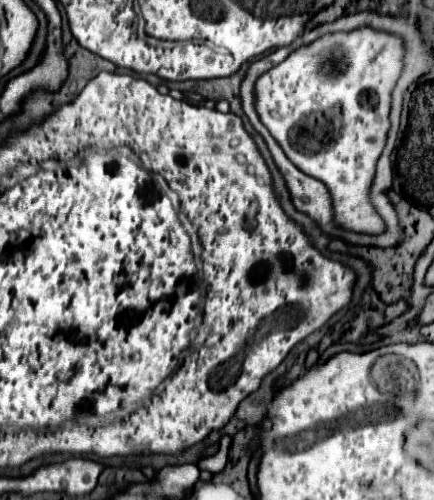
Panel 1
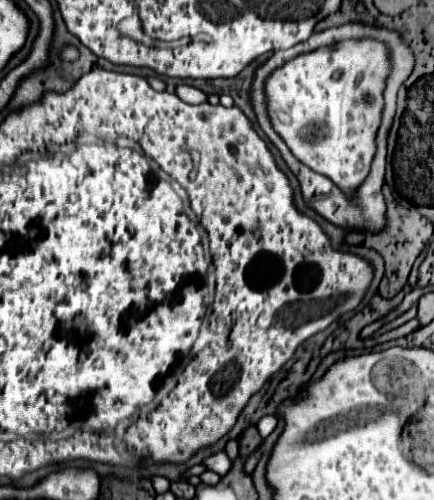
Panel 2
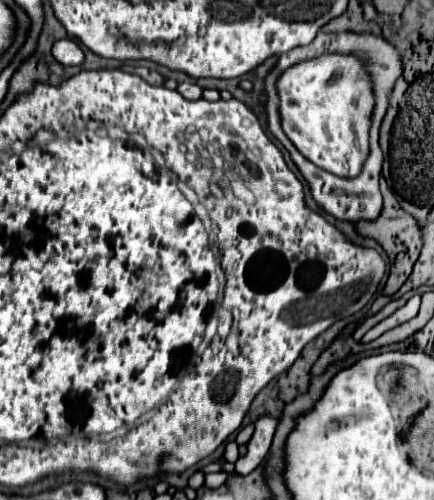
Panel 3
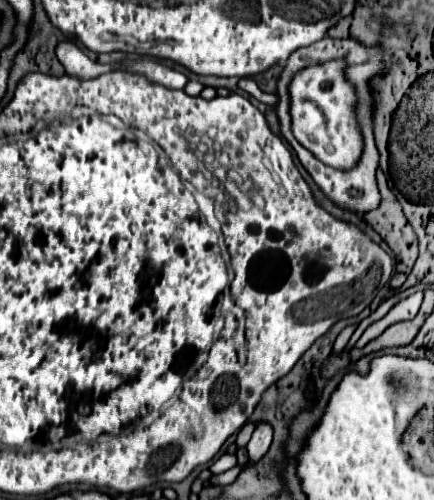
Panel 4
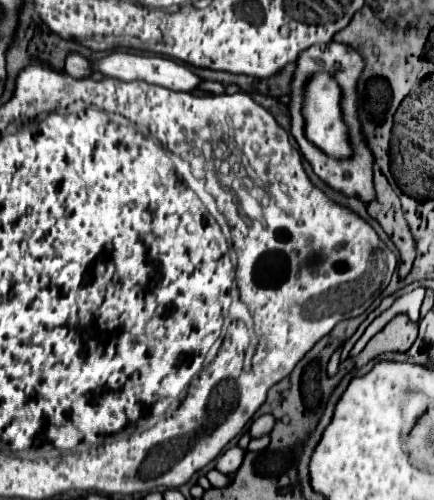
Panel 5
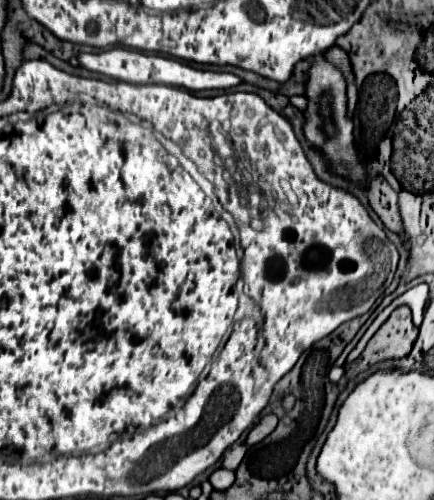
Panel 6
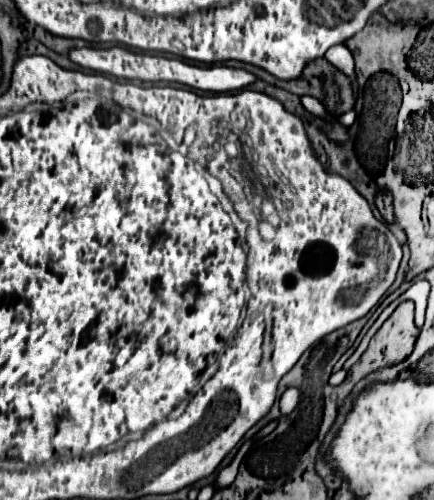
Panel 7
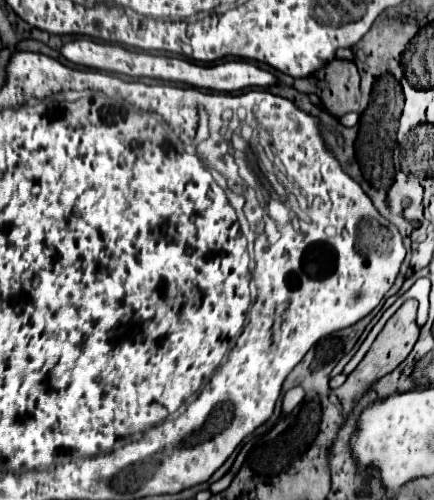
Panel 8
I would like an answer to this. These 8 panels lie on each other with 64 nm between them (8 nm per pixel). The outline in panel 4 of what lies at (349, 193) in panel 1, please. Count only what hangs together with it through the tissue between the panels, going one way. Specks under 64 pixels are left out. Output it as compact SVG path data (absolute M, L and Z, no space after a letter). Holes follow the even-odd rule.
M332 60L298 72L290 84L292 96L292 130L304 148L308 148L324 164L340 170L352 168L362 154L362 134L356 124L356 94L344 78L344 62Z

